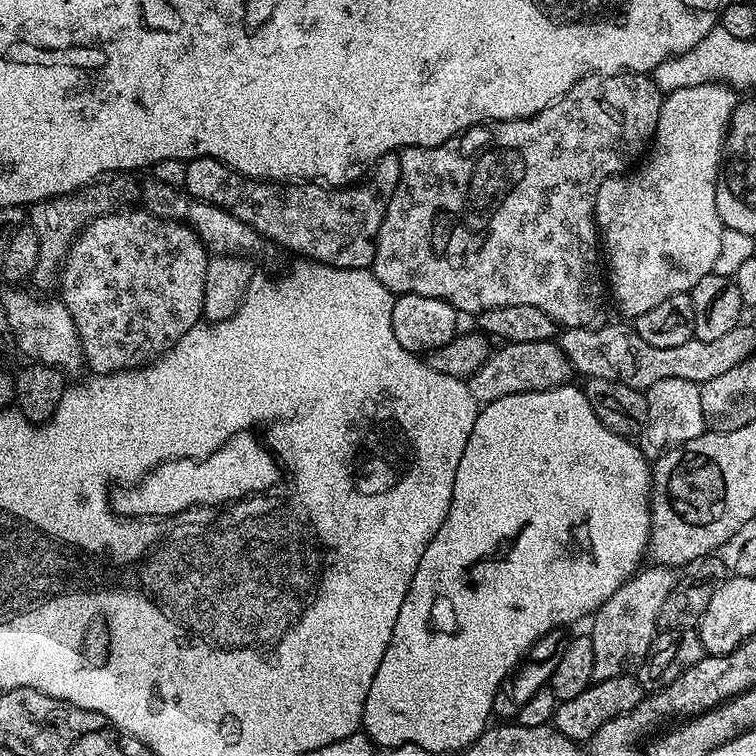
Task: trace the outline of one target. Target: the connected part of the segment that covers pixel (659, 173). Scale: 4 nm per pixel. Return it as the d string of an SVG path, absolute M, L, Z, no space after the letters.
M726 83L691 86L667 93L660 102L656 135L650 141L646 159L631 174L612 176L606 182L602 182L602 186L598 186L598 194L596 195L596 230L599 243L602 245L603 255L606 257L606 276L610 281L610 296L614 301L615 307L617 304L629 318L646 314L646 310L651 310L654 306L658 306L658 302L666 302L666 298L670 298L674 294L691 293L692 288L698 281L706 278L713 272L712 267L714 266L714 261L718 259L718 249L722 247L722 234L725 229L716 205L716 186L724 159L724 141L728 139L732 117L738 107L738 99L736 100L735 94L737 95Z

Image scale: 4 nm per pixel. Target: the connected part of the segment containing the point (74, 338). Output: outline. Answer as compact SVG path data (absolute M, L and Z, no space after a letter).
M16 286L13 292L8 292L2 300L6 310L6 322L12 331L15 347L20 347L24 356L29 356L29 361L44 365L45 368L58 368L65 374L76 372L85 367L84 351L74 326L74 318L70 310L66 310L63 302L56 304L43 304L35 300L28 292L23 292L23 287Z

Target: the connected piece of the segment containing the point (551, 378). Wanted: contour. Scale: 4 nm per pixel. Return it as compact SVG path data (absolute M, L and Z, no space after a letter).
M547 340L546 342L508 342L500 349L493 351L488 360L467 381L467 386L474 394L474 398L486 405L498 398L506 398L510 394L519 392L541 392L558 387L559 384L569 383L573 379L572 363L559 343Z

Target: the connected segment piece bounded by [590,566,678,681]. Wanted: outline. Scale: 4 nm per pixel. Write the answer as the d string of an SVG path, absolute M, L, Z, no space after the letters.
M641 567L635 576L625 580L591 617L590 635L594 646L593 681L635 673L646 658L658 631L658 610L662 610L662 602L670 598L672 588L678 579L677 573L671 568L651 567Z

